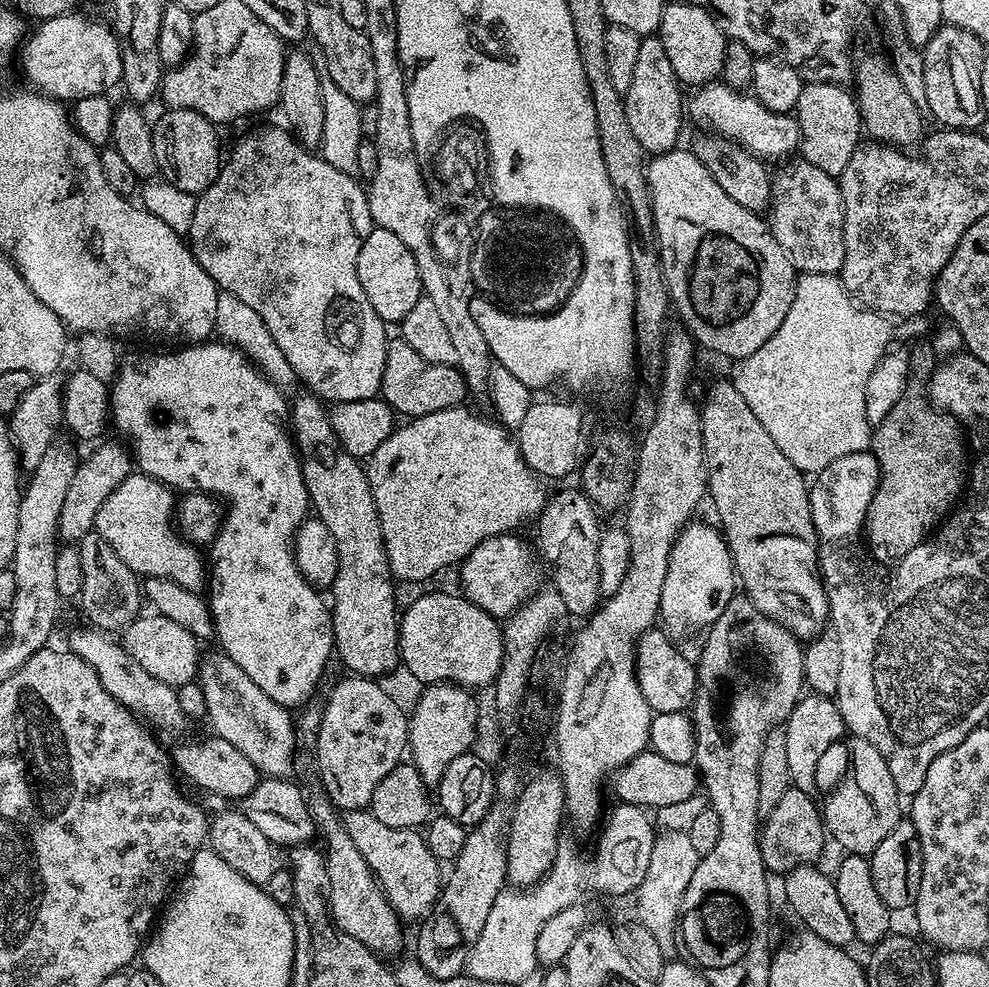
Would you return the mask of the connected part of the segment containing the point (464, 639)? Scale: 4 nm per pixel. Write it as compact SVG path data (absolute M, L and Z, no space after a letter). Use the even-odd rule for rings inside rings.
M428 592L399 617L400 659L420 686L459 684L477 690L495 685L504 661L504 630L501 621L470 603L463 594Z

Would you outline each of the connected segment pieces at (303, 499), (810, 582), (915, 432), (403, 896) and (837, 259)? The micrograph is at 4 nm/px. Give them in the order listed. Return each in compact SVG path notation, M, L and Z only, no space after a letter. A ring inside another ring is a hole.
M192 342L187 346L180 346L177 352L144 352L141 356L125 355L120 361L120 368L116 371L116 379L110 384L110 420L125 432L132 436L130 452L134 457L134 464L143 475L153 476L169 488L180 494L190 492L206 492L210 496L219 498L226 502L226 511L223 513L220 522L220 531L217 532L215 540L210 545L212 560L210 556L210 588L212 584L212 596L210 595L210 607L212 609L212 627L215 639L220 639L219 647L246 674L259 686L274 702L278 702L283 708L289 710L299 709L307 705L308 700L316 692L324 671L328 668L328 659L334 656L334 641L332 638L332 614L329 605L324 600L317 588L300 573L296 565L296 549L294 541L296 531L304 525L305 520L310 516L310 501L308 498L308 487L304 485L304 469L298 459L297 449L294 447L294 440L291 435L280 425L276 416L285 415L286 400L285 393L275 388L272 383L264 377L264 373L251 363L247 356L239 348L233 348L231 344L223 342Z
M731 379L714 381L709 386L708 397L704 404L702 402L699 411L708 475L707 495L710 500L712 498L712 504L716 507L715 519L732 552L739 587L748 601L762 610L762 614L778 622L787 632L795 634L797 640L810 641L825 631L830 617L824 580L820 577L818 542L808 501L810 488L806 483L805 473L798 471L794 462L790 462L790 458L786 458L786 454L782 454L782 450L774 446L774 438L766 434L762 422L758 422L754 410L746 406L746 398L738 394Z
M931 343L916 344L908 352L908 381L902 398L894 402L890 414L875 425L870 451L876 456L880 467L880 481L874 498L866 510L863 539L867 551L875 563L891 566L901 560L914 546L918 546L932 535L934 529L957 507L966 488L966 473L970 468L970 452L966 447L966 433L960 422L932 405L928 398L928 379L936 369L938 357Z
M368 810L344 812L342 823L350 838L354 838L354 846L358 846L362 858L366 858L370 870L376 876L377 884L380 885L380 891L401 921L419 921L427 916L440 896L442 864L434 858L423 835L415 828L386 826L378 822L378 818L374 818Z
M802 158L788 163L771 177L772 203L766 223L797 273L837 275L844 257L844 207L837 177L818 170L818 166L810 166Z

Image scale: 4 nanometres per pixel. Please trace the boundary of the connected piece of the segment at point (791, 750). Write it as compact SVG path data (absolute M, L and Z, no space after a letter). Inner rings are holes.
M815 694L801 695L782 727L786 734L786 759L790 766L791 787L809 794L815 793L816 775L820 772L820 763L823 762L824 755L846 736L844 719L835 699Z

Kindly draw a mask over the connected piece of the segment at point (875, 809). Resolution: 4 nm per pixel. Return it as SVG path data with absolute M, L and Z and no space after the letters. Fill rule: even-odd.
M852 738L848 744L848 769L844 772L844 777L836 784L836 789L828 796L828 801L823 801L822 815L827 835L840 848L845 848L845 853L854 856L871 857L872 851L894 830L894 826L899 824L902 819L900 813L900 803L902 797L898 789L894 786L894 778L890 774L890 766L886 766L886 758L878 754L875 746L870 746L870 742L859 738Z

